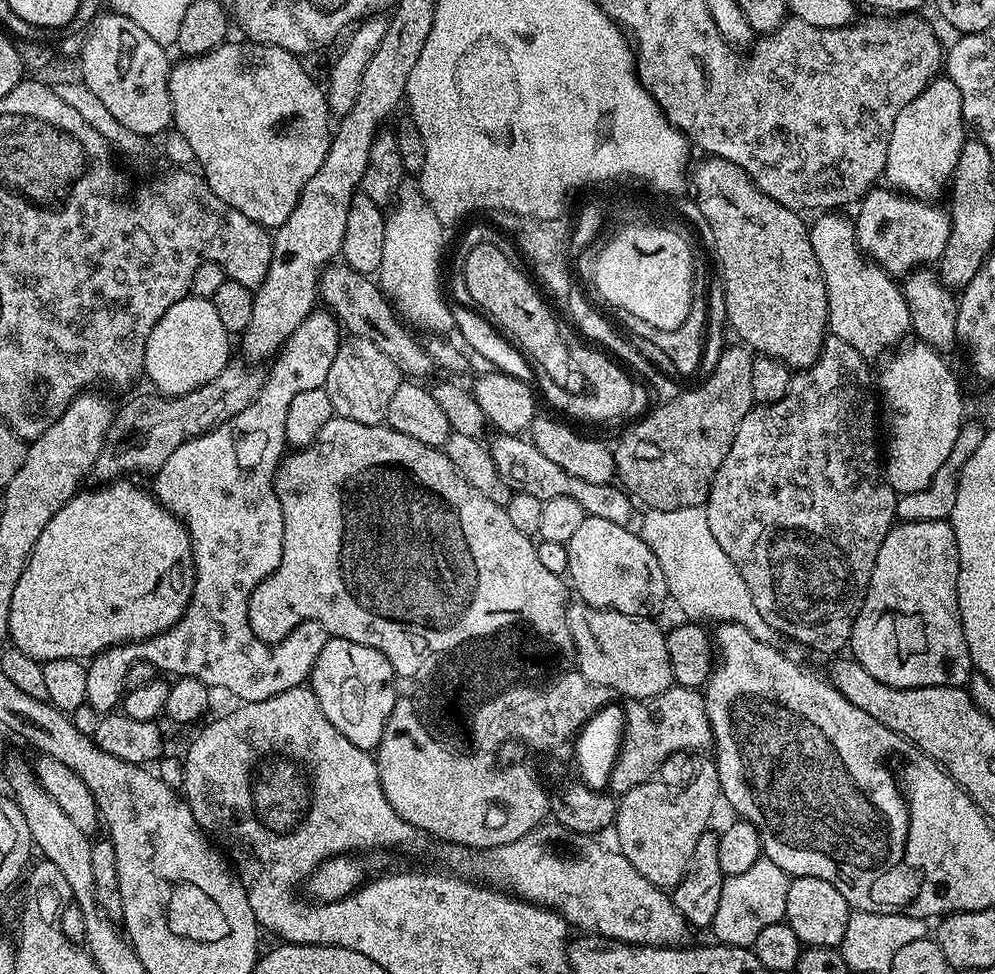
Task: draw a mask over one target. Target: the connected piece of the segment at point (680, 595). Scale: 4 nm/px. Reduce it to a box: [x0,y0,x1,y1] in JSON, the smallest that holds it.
[638,507,778,644]

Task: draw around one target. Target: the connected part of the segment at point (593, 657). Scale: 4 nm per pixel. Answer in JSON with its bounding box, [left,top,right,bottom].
[566,602,673,700]

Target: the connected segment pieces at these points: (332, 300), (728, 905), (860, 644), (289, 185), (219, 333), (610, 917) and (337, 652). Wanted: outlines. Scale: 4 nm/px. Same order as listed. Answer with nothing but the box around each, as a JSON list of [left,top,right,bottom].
[[318,262,434,378],[710,866,790,948],[850,520,974,688],[168,42,334,230],[144,294,230,396],[468,830,690,946],[310,636,394,752]]

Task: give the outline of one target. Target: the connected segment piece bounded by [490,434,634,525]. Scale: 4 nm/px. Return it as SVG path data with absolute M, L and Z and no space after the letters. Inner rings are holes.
M496 434L490 440L490 451L494 458L494 466L498 466L498 474L507 482L509 489L525 492L541 501L565 496L582 506L585 516L606 518L606 522L627 525L632 516L633 497L615 483L599 484L598 482L582 482L582 478L574 478L566 474L566 470L535 448L531 439L520 434Z

